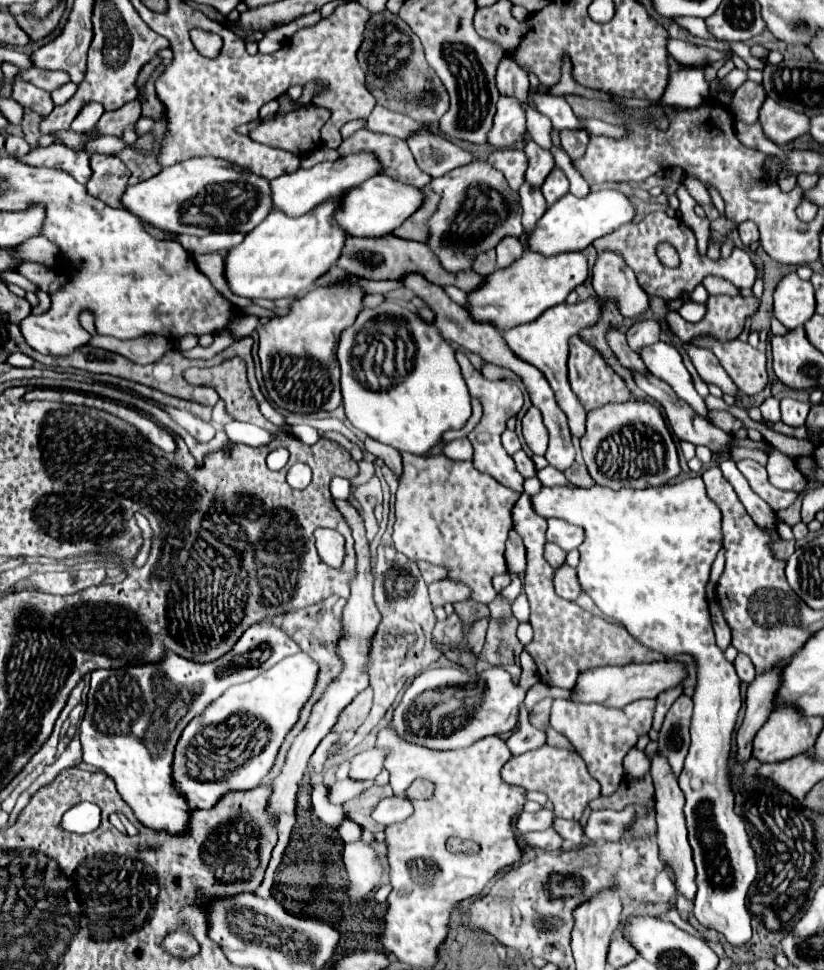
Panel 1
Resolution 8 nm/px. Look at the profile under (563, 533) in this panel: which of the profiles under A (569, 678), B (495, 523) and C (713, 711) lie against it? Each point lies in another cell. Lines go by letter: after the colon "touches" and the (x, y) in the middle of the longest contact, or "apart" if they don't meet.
A: touches (546, 530)
B: apart
C: touches (571, 523)

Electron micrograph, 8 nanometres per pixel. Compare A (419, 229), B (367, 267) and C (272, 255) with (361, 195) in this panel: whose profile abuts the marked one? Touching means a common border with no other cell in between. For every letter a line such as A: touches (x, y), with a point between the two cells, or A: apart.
A: touches (415, 212)
B: touches (371, 236)
C: touches (338, 223)

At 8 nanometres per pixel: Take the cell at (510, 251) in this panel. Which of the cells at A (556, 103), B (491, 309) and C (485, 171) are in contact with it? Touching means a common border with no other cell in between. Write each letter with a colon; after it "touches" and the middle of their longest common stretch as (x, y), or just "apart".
A: apart
B: touches (514, 261)
C: touches (504, 237)

